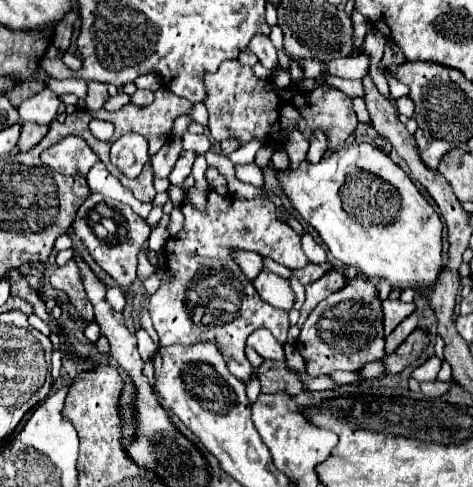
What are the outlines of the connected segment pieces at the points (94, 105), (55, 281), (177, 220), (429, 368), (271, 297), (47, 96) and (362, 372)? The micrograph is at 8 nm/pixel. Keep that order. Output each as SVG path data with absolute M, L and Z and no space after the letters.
M89 81L89 93L87 93L87 109L89 111L99 111L105 101L109 99L109 93L107 93L107 85L103 83L95 83L95 81Z
M73 259L67 261L63 267L55 267L55 269L51 271L51 275L49 275L49 283L51 283L55 289L67 293L69 301L73 303L73 307L77 309L77 313L79 313L85 321L95 321L93 305L91 305L91 301L87 299L79 265L77 265Z
M175 207L175 209L171 211L169 231L171 231L171 235L177 235L181 229L183 229L183 213L181 213L181 209L179 209L179 207Z
M433 355L433 357L429 357L423 365L415 367L411 375L413 375L417 381L433 381L433 379L437 379L437 373L439 373L441 365L443 365L443 361L441 361L437 355Z
M263 269L255 279L253 279L253 285L257 287L257 293L261 295L263 301L271 303L273 307L279 307L279 309L285 309L289 311L293 307L293 291L287 283L287 279Z
M43 89L39 95L33 95L31 99L25 99L19 107L21 121L31 121L37 125L51 125L57 117L57 109L61 105L59 95L55 95L51 89Z
M375 361L375 363L364 365L364 367L356 371L356 374L362 380L372 380L379 378L379 375L383 375L383 365L381 365L381 361Z

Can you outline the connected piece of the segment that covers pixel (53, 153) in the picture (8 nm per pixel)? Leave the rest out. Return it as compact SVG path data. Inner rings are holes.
M67 135L41 153L41 161L63 175L85 175L99 161L97 153L77 135Z

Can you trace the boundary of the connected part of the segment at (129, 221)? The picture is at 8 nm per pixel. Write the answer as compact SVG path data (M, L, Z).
M91 193L77 211L73 233L85 243L91 257L115 279L115 283L125 293L129 293L131 283L135 281L137 255L151 235L151 225L143 217L139 217L129 205L119 201L107 201L105 197Z

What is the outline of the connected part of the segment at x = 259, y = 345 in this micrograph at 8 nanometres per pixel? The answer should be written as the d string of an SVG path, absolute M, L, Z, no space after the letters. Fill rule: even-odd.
M257 329L249 337L249 347L253 347L263 359L271 359L271 361L283 361L285 359L281 343L273 337L273 333L269 329Z

